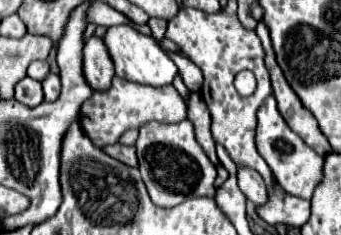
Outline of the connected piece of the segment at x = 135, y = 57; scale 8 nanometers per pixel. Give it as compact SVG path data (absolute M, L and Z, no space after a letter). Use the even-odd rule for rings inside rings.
M112 26L104 42L108 46L108 52L112 54L114 66L116 66L116 76L138 82L138 84L148 84L148 86L168 86L178 74L176 64L170 60L170 56L158 46L158 42L150 36L144 36L130 26Z

